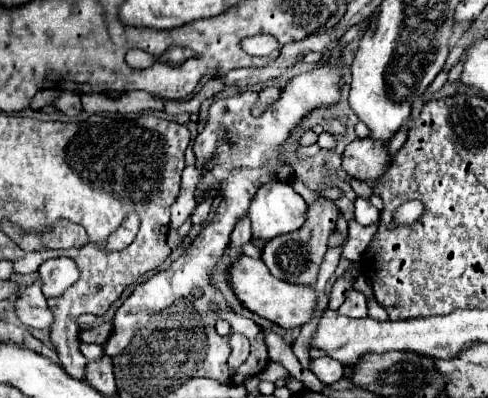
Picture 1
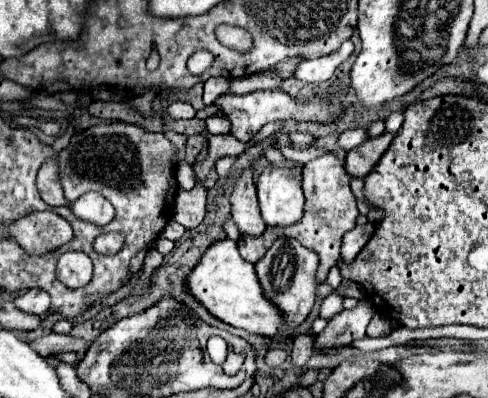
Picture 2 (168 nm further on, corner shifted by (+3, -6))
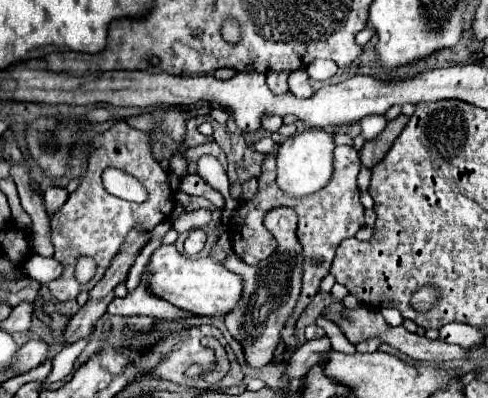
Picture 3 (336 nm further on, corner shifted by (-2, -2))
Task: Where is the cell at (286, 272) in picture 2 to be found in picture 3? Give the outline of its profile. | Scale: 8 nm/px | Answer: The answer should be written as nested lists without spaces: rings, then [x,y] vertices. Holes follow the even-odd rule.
[[[273,208],[269,214],[265,214],[265,226],[279,242],[273,256],[263,260],[257,266],[243,264],[235,254],[227,258],[227,268],[231,272],[237,272],[243,276],[243,294],[237,302],[237,308],[225,316],[225,326],[229,334],[241,344],[245,352],[245,362],[251,368],[263,368],[271,362],[273,352],[281,340],[281,328],[287,322],[287,318],[293,314],[293,308],[297,304],[299,292],[301,292],[301,258],[303,250],[297,240],[297,214],[291,208]]]

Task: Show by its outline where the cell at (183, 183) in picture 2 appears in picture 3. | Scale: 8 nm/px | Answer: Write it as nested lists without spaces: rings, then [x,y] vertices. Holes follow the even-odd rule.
[[[189,174],[189,176],[185,176],[185,178],[181,180],[179,190],[185,192],[185,194],[191,194],[191,196],[203,196],[203,198],[211,200],[215,208],[225,210],[225,198],[223,198],[217,190],[213,190],[199,174]]]

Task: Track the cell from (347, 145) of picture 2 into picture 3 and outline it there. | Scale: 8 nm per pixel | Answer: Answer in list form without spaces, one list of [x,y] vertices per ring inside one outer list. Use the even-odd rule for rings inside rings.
[[[367,116],[361,120],[361,134],[365,136],[365,140],[373,140],[383,128],[387,126],[385,116]]]

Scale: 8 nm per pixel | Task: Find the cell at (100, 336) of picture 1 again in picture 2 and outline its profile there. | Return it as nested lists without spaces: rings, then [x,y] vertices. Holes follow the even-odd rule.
[[[50,332],[34,342],[30,342],[30,346],[40,354],[40,356],[52,356],[52,354],[60,354],[60,352],[78,352],[80,356],[88,350],[88,342],[84,342],[82,338],[76,336],[68,336],[68,334],[56,334]]]

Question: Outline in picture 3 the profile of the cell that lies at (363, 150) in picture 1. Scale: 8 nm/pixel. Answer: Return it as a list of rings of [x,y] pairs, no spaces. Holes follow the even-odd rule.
[[[399,114],[395,120],[391,120],[385,130],[381,134],[377,134],[377,138],[373,140],[367,140],[363,150],[359,152],[359,158],[363,162],[363,166],[367,168],[373,168],[375,164],[379,164],[379,160],[385,158],[385,154],[389,152],[389,148],[393,146],[395,138],[401,134],[401,130],[405,128],[405,124],[409,122],[409,116],[405,114]]]

